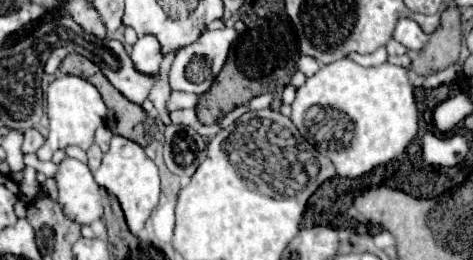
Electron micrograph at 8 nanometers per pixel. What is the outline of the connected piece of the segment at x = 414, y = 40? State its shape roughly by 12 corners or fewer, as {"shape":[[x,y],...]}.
{"shape":[[404,17],[394,29],[394,39],[420,51],[428,35],[414,19]]}

